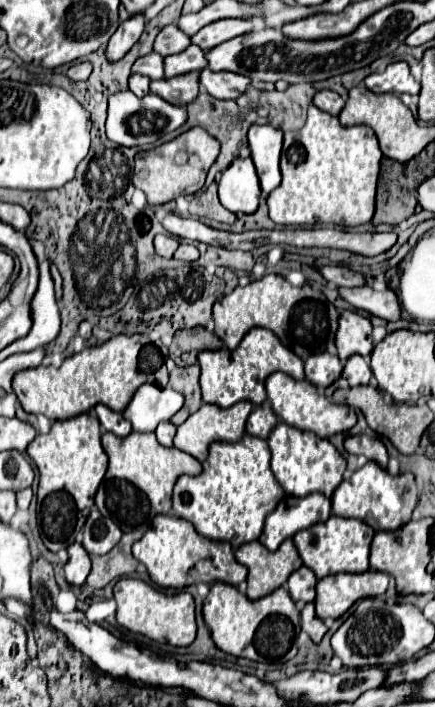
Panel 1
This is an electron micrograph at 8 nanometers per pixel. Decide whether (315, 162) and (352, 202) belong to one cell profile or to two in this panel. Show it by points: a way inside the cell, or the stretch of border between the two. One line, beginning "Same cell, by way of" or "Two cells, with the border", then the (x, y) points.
Same cell, by way of (328, 190)

